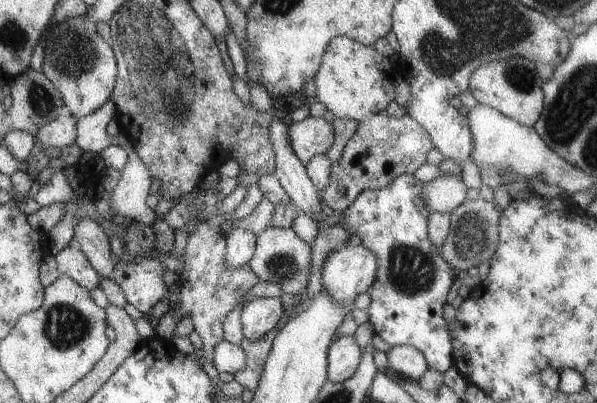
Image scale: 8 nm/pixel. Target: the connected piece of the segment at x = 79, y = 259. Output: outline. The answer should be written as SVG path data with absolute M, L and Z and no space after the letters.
M68 245L57 253L56 258L60 275L74 279L88 291L101 285L101 275L92 267L90 260L82 250L72 251Z

